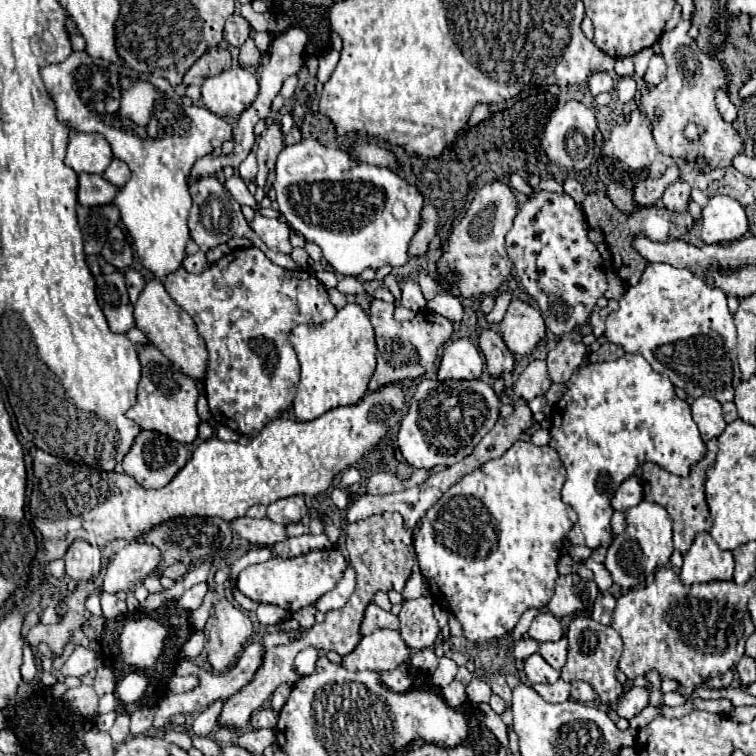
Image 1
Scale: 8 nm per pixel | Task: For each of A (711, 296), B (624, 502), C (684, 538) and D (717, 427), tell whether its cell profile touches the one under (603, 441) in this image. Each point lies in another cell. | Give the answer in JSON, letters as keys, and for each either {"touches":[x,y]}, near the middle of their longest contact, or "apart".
{"A":{"touches":[652,367]},"B":{"touches":[616,491]},"C":{"touches":[674,473]},"D":{"touches":[696,425]}}

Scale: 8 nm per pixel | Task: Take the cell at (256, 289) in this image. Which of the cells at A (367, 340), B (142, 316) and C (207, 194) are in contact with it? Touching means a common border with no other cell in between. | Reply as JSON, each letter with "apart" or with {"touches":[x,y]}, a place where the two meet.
{"A":{"touches":[296,353]},"B":{"touches":[194,324]},"C":{"touches":[271,260]}}

